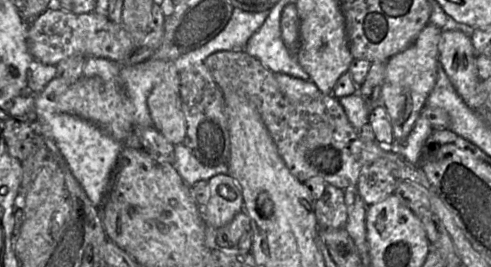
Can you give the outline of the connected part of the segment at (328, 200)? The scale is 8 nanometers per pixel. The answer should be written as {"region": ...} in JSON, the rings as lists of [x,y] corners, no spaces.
{"region":[[[327,184],[323,195],[315,200],[315,214],[321,228],[345,228],[349,211],[345,203],[344,190]]]}

